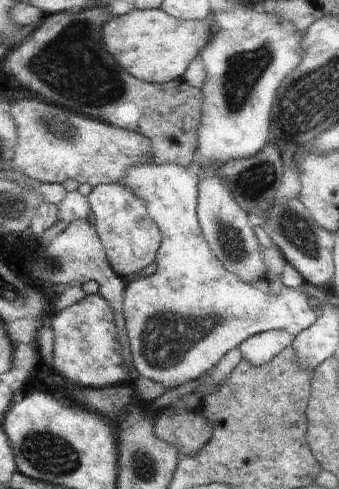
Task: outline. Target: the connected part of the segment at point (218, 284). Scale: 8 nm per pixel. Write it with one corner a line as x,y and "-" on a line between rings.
152,162
150,165
127,168
127,170
125,170
123,180
119,180
118,184
123,184
123,186
131,188
131,190
133,190
133,192
135,192
135,194
143,200
143,204
145,204
145,208
147,208
149,216
151,216
151,218
153,218
153,222
157,224
157,228
159,228
162,236
159,250
157,250
157,254
155,254
155,260
153,262
156,263
156,272
149,276
143,276
143,278
137,278
137,280
131,280
131,282
127,284
127,289
124,290
123,316
125,317
125,326
129,339
131,358
137,375
149,378
149,380
153,380
155,384
161,384
161,386
163,386
163,388
167,388
167,390
173,390
173,388
177,388
177,386
181,386
181,384
185,384
185,382
198,380
198,378
203,376
207,370
211,370
211,368
217,366
217,364
219,364
219,360
221,360
221,358
223,358
229,350
237,348
241,342
247,340
247,338
253,335
261,332
267,332
269,330
285,330
285,332
289,332
289,334
296,336
296,334
299,334
302,330
309,328
317,320
320,313
316,308
318,300
313,299
311,296
307,296
307,294
303,295
300,288
290,289
284,286
279,294
264,291
262,289
256,289
251,284
241,282
241,280
239,280
233,272
225,270
225,268
223,268
223,264
221,264
221,262
213,256
213,252
209,250
209,246
207,242
205,242
197,216
197,198
199,196
199,177
197,171
194,171
193,169
188,170
178,164
167,163
155,165

